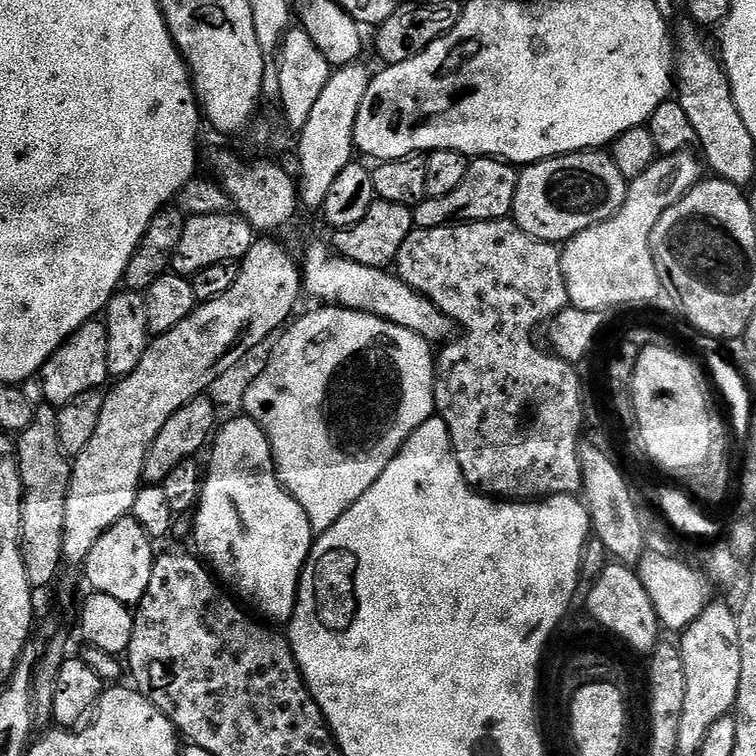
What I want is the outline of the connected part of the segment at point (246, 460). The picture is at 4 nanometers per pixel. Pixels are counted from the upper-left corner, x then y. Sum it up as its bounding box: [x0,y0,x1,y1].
[194,416,314,626]

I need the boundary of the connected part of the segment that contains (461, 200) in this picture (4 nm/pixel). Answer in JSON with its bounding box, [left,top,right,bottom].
[412,158,520,228]

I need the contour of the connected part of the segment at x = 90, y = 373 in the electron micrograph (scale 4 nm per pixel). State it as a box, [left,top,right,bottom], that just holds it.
[38,320,109,406]

